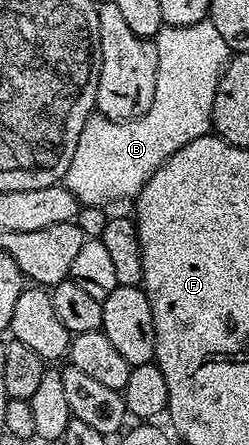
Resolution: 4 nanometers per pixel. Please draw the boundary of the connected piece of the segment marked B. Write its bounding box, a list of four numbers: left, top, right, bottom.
[61,18,232,208]

